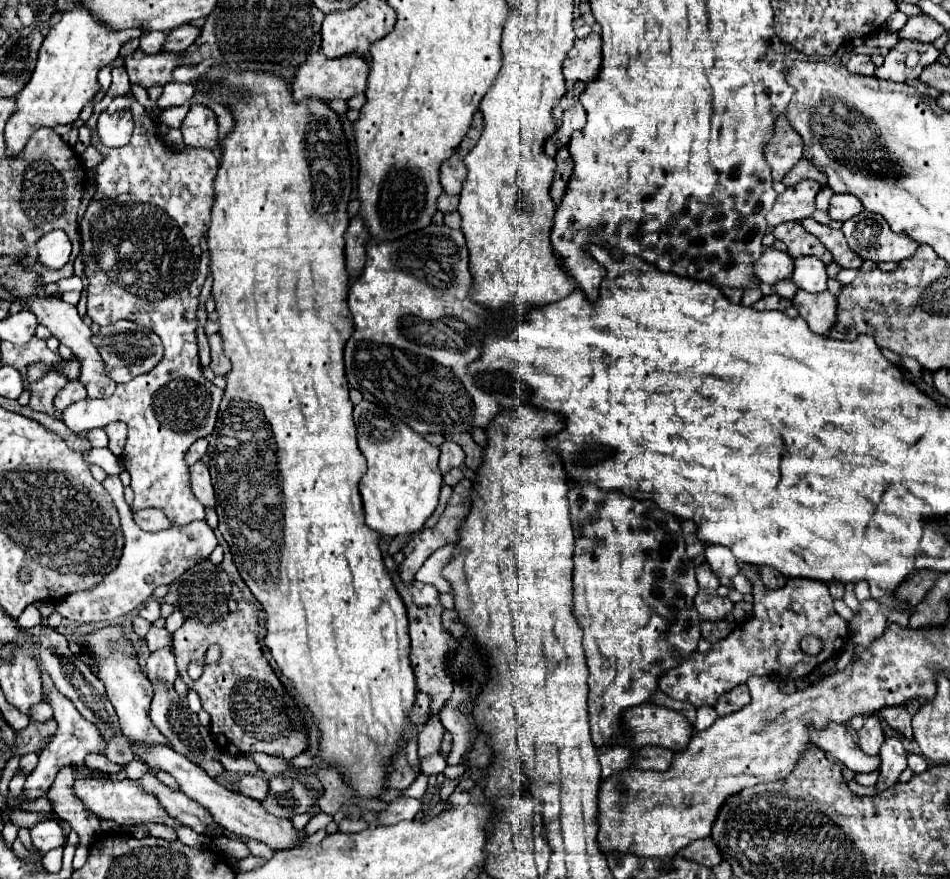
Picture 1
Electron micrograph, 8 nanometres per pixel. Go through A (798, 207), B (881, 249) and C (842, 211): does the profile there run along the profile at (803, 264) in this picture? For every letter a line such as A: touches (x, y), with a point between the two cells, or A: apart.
A: apart
B: apart
C: apart

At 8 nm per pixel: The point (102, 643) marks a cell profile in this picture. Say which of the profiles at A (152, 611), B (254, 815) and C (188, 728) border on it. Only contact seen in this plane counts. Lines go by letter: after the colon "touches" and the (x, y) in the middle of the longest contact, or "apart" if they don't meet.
A: apart
B: touches (148, 745)
C: touches (151, 719)

